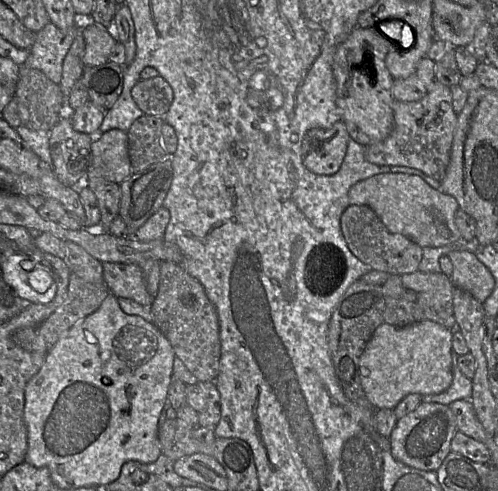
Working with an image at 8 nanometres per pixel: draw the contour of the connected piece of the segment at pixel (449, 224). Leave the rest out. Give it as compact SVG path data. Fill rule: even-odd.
M375 175L353 185L348 198L351 205L366 205L372 209L391 233L401 234L422 248L442 247L462 240L455 224L455 214L459 210L457 200L432 188L418 176Z

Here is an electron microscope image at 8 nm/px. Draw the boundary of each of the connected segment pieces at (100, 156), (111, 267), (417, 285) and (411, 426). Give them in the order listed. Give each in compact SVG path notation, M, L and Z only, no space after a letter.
M120 129L98 133L91 144L90 168L100 177L121 184L131 174L128 134Z
M104 262L103 279L109 292L117 298L131 299L149 307L153 297L146 288L143 272L138 264Z
M421 271L403 275L390 275L382 285L370 285L362 280L357 280L348 287L333 310L329 322L327 342L336 379L344 395L351 402L363 408L375 410L362 388L359 370L360 357L374 331L382 324L407 326L424 320L434 321L448 329L455 328L456 320L453 311L454 288L455 286L449 277L442 272L427 273Z
M422 402L415 410L397 420L389 440L394 458L412 468L437 471L451 452L451 441L458 431L448 405Z

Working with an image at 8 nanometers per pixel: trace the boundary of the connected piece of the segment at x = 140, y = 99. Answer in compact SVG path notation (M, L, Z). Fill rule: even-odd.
M161 76L140 79L132 88L131 96L145 115L163 116L173 101L173 90Z

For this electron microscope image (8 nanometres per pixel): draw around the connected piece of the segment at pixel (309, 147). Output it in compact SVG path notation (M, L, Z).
M343 120L328 129L310 129L302 141L302 162L315 174L333 175L342 165L349 140Z

